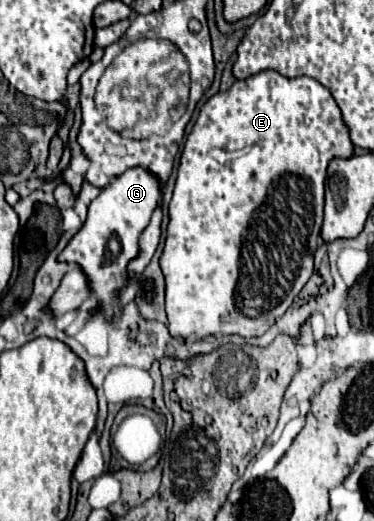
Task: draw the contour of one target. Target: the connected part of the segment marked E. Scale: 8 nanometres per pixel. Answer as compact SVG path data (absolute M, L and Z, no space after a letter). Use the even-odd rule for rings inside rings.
M275 70L259 72L247 80L237 80L229 90L217 92L213 98L209 98L201 112L197 122L193 124L193 130L189 132L185 140L185 148L179 160L177 170L177 184L173 190L173 198L169 204L169 226L167 226L167 240L161 254L161 270L165 274L165 302L167 302L167 318L169 318L169 334L173 338L197 338L205 340L207 336L227 336L227 334L239 334L239 336L261 336L265 330L269 330L275 320L279 320L287 308L291 306L293 298L299 294L303 284L313 274L313 254L323 244L319 232L323 222L323 186L325 186L325 174L327 164L333 158L349 158L353 154L351 140L347 134L347 126L343 122L341 110L331 96L331 92L321 86L315 78L299 76L299 78L287 78L281 76ZM213 148L221 148L227 152L239 152L241 156L229 156L225 160L219 160L217 156L209 156Z

